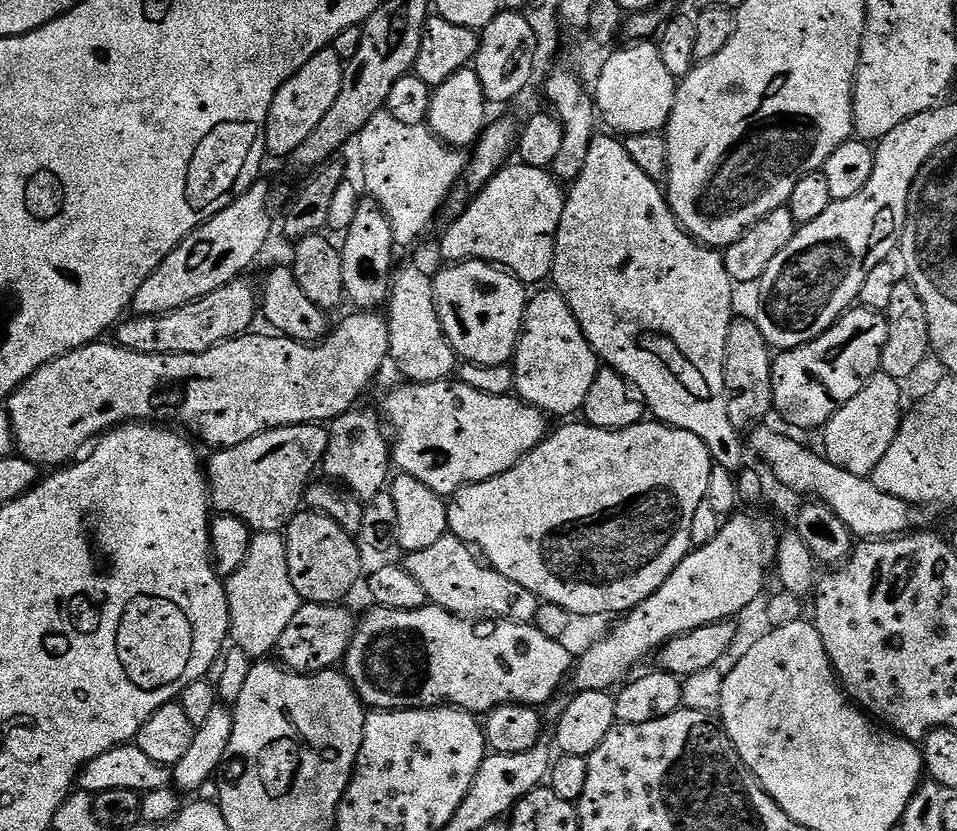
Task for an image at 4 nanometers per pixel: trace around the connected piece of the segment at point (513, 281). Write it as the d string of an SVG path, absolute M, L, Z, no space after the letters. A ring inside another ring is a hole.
M462 260L435 273L432 289L446 338L461 361L498 366L515 357L530 292L511 272L486 260Z

